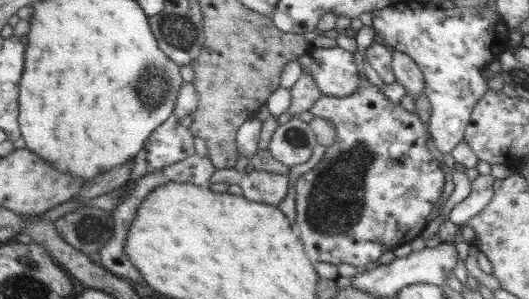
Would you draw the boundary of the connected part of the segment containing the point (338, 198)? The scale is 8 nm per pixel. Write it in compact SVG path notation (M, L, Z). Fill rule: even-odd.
M360 52L352 54L360 72L360 87L356 93L348 97L321 95L310 109L316 117L334 124L336 139L326 148L320 162L296 180L294 228L303 242L304 252L312 261L325 261L336 266L348 263L357 268L377 261L386 252L410 245L412 240L421 236L442 195L446 175L428 149L428 126L416 113L404 109L401 104L390 103L380 93L380 88L368 81Z

